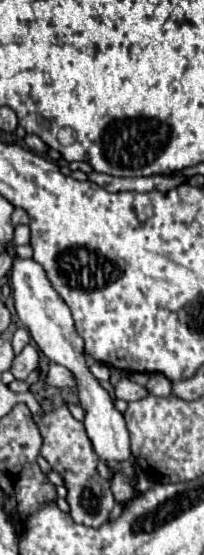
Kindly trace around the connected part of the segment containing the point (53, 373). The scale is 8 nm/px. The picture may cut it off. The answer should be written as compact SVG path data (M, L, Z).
M51 363L49 365L49 369L47 369L47 375L45 375L45 383L47 385L51 385L51 387L75 387L75 379L73 379L73 375L65 369L65 367L61 367L61 365L57 365L57 363Z

